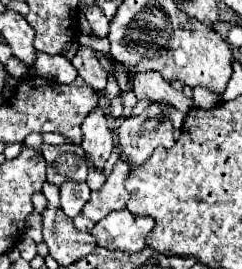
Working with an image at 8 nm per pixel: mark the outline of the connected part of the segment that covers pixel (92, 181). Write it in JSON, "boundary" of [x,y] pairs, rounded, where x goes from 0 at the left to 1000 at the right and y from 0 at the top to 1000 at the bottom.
{"boundary":[[[360,576],[360,621],[368,621],[368,643],[360,643],[360,688],[393,710],[393,703],[409,703],[426,680],[434,680],[434,643],[426,636],[393,636],[393,621],[376,621],[376,591],[368,591],[368,576]]]}

